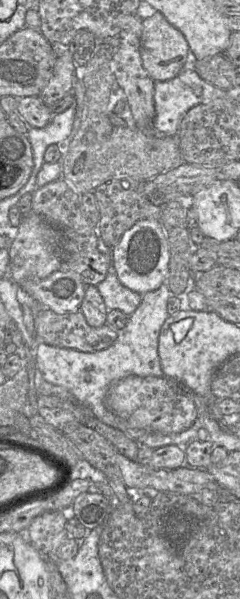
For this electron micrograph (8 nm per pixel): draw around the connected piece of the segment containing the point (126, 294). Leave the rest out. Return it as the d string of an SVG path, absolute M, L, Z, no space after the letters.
M112 260L106 277L96 285L96 288L108 310L120 310L127 316L137 309L142 299L141 294L126 288L119 282Z

